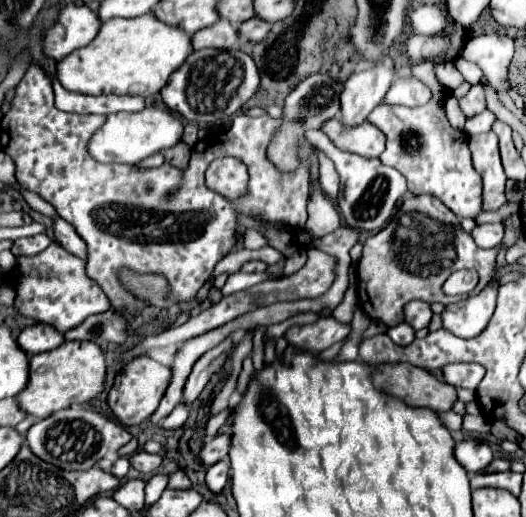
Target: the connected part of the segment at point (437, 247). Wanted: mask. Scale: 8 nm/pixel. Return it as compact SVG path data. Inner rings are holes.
M419 194L419 196L411 196L405 198L403 204L397 208L395 216L389 220L389 224L379 230L375 236L367 238L363 244L363 256L361 256L361 264L357 264L357 300L359 300L359 308L373 320L381 320L387 326L395 326L399 322L403 322L403 306L411 300L423 300L423 302L441 302L441 304L451 304L451 302L459 302L467 296L479 294L495 276L495 256L497 256L501 244L497 245L493 250L483 250L475 244L473 236L469 232L465 232L459 224L459 218L441 202L435 200L429 194ZM453 270L477 270L479 272L479 286L467 294L467 296L447 296L441 286L443 282L453 274Z

